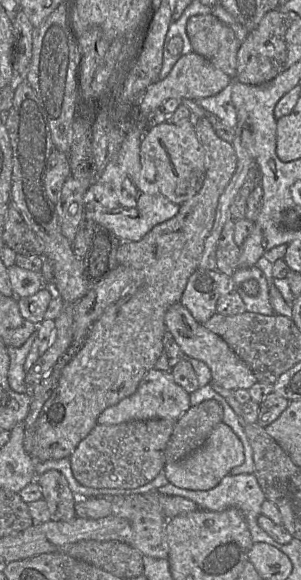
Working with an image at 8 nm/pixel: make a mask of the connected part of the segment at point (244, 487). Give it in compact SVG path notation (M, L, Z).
M238 474L238 475L226 475L215 487L209 490L188 490L179 488L170 482L158 489L159 494L182 496L193 502L195 502L200 509L208 511L223 511L229 508L238 509L244 516L248 529L251 534L252 541L254 543L264 542L268 543L277 549L277 543L270 539L270 536L261 529L257 524L257 518L261 514L261 505L266 500L266 497L258 484L258 481L252 474Z

